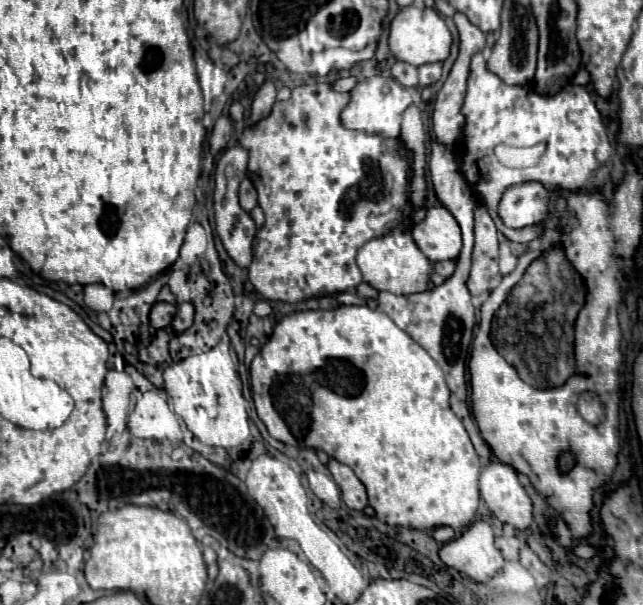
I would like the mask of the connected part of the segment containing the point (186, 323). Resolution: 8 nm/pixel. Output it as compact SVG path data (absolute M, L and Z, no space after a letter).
M182 303L182 305L178 305L178 313L172 319L172 329L176 333L182 333L182 331L186 331L192 325L192 321L194 321L194 307L192 307L192 303Z

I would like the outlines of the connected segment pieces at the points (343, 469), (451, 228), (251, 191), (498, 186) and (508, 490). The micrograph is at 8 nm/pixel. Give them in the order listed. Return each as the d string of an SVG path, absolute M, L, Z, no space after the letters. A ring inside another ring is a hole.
M330 459L328 463L328 469L336 481L336 485L340 487L342 491L342 501L350 507L350 509L358 509L362 511L366 505L368 505L368 495L366 495L366 487L362 485L362 481L354 475L354 471L340 463L340 461L334 461Z
M444 207L426 209L424 221L412 227L412 239L430 261L456 259L462 249L462 235L456 219Z
M246 177L242 183L240 183L240 205L246 209L246 211L252 211L258 203L258 195L256 195L256 189L252 185L252 181Z
M476 53L470 61L468 93L462 113L466 115L466 123L462 127L466 147L462 171L472 173L472 179L466 181L470 183L472 191L478 193L486 203L498 231L502 231L510 241L516 243L528 243L540 237L540 229L536 229L536 225L530 225L528 229L506 229L506 225L498 217L498 201L508 187L526 181L540 181L546 189L552 191L566 189L572 193L580 193L588 187L594 171L602 167L612 155L612 145L608 141L606 127L602 125L602 117L584 87L568 85L556 95L542 97L536 95L532 89L506 85L500 77L486 69L482 53ZM540 141L546 141L548 147L536 167L498 169L498 159L494 155L496 145L504 143L512 147L530 147Z
M500 461L482 469L480 495L488 509L514 529L528 529L532 523L532 501L518 481L516 471Z

